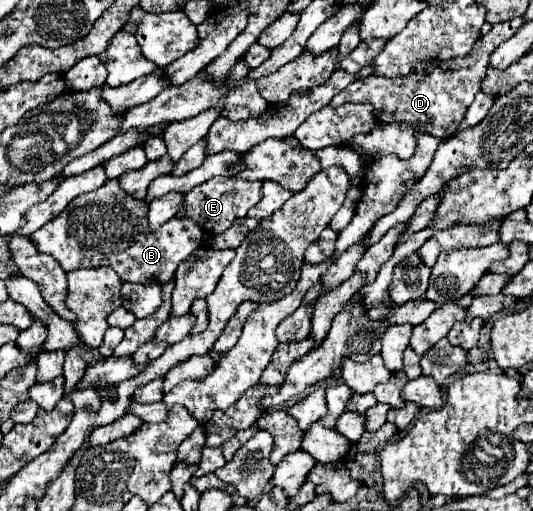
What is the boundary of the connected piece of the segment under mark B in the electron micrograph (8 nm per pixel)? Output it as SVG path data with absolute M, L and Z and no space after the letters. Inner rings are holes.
M107 180L99 190L77 196L55 220L51 220L43 228L39 228L35 232L35 236L31 236L31 240L39 252L51 254L63 266L65 272L71 272L75 268L111 266L117 272L117 276L121 278L121 282L133 282L133 284L149 284L151 280L155 280L157 284L169 282L175 276L179 262L185 260L187 256L191 256L201 246L203 230L191 220L171 218L167 224L161 224L157 230L151 232L145 214L131 214L123 220L123 202L135 202L135 198L131 198L127 192L123 192L123 188L119 186L117 180Z

